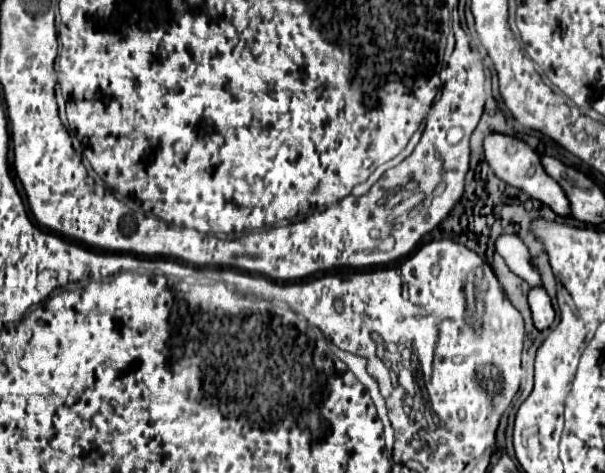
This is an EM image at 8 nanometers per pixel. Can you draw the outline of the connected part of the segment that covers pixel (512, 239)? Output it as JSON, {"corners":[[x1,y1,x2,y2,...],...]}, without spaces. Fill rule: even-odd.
{"corners":[[501,233,497,237,497,241,495,241,495,249,505,259,505,263,509,265,509,269,515,275,525,279,531,287,541,285,539,271,533,265,533,257,531,257,529,249,525,247,525,243,519,239,519,235,515,235,515,233]]}

